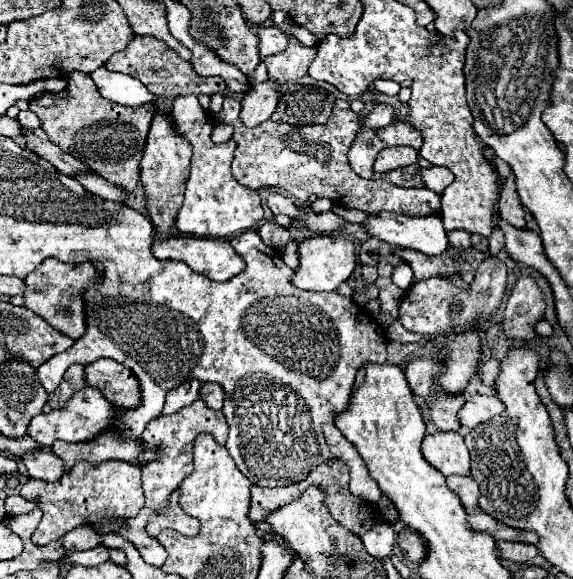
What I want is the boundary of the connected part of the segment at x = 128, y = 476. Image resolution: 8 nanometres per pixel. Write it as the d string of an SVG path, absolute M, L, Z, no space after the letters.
M104 461L98 465L76 463L76 467L72 467L68 475L60 477L54 483L28 479L28 483L20 489L20 495L26 501L36 501L36 505L42 509L42 521L32 533L32 543L40 547L60 539L78 525L94 525L112 517L130 519L136 517L144 507L140 467L124 461Z

